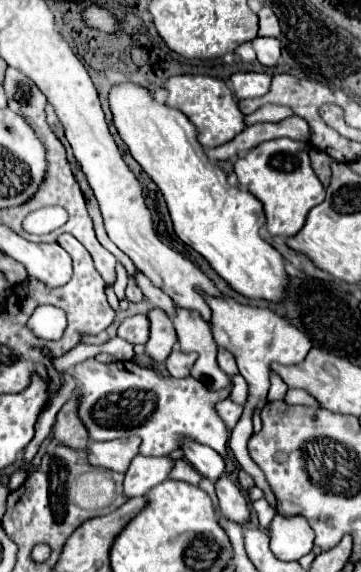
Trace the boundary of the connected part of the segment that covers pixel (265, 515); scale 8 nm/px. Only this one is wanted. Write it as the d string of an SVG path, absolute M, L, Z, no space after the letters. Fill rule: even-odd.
M262 498L262 500L258 500L258 502L254 502L252 506L254 506L254 510L256 510L256 516L258 516L260 526L262 526L264 530L268 530L268 528L270 528L270 524L272 524L272 518L276 516L274 508L272 508L264 498Z

